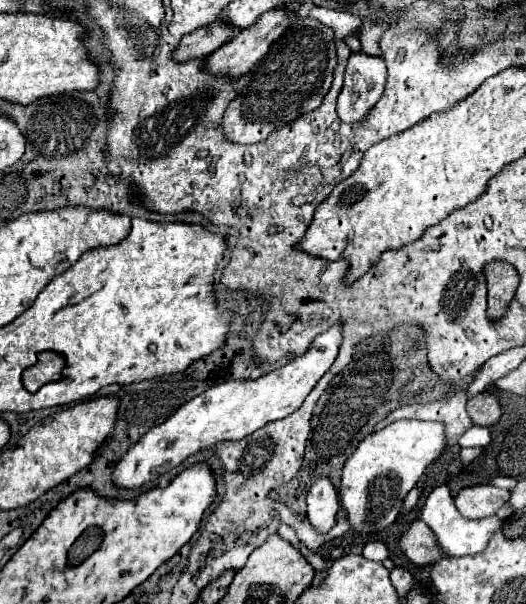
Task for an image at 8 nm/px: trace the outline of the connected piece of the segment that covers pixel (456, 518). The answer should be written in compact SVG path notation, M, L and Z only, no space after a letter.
M437 486L425 500L425 506L419 514L419 518L429 524L429 528L435 532L439 546L443 548L443 552L451 554L451 556L473 556L477 552L483 552L489 544L489 540L493 538L495 532L499 532L503 528L503 520L499 516L491 516L491 518L479 518L479 520L469 520L465 516L461 516L457 512L457 506L449 494L447 486Z

